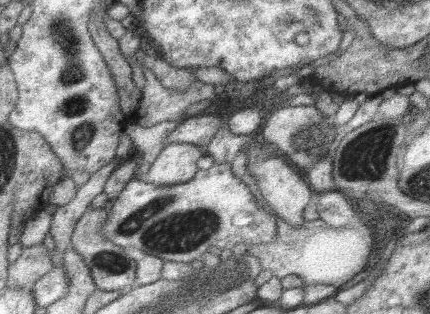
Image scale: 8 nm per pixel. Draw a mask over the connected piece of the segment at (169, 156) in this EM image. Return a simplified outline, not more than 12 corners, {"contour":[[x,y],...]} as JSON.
{"contour":[[195,144],[165,146],[147,172],[153,186],[179,186],[199,170]]}

